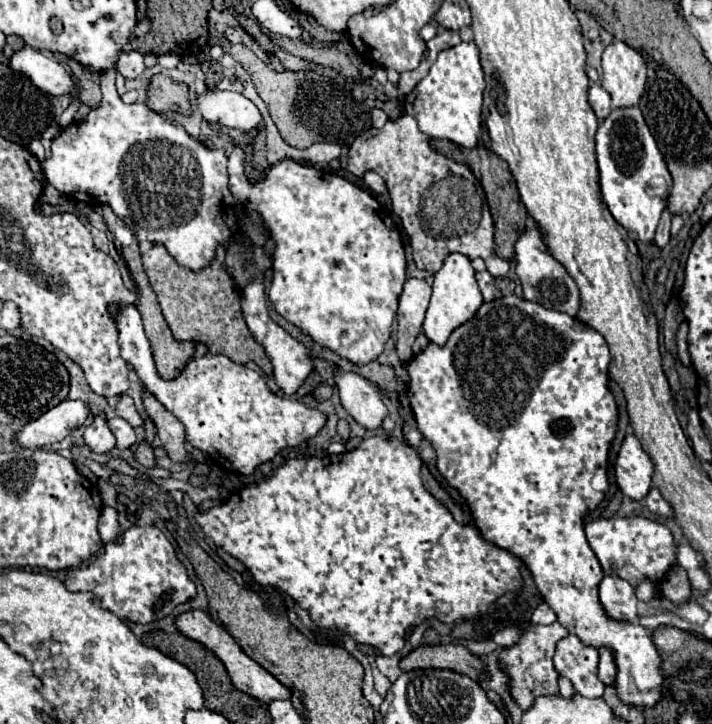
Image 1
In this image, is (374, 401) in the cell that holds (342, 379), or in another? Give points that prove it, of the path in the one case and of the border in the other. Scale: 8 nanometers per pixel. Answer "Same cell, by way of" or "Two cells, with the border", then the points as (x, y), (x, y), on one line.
Same cell, by way of (373, 393)

